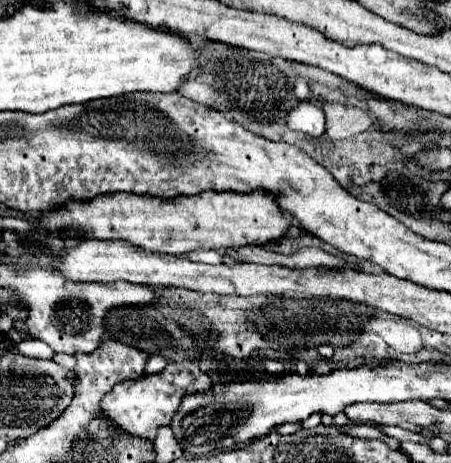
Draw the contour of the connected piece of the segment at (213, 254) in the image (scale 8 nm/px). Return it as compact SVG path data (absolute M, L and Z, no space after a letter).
M192 251L188 255L188 259L192 259L192 261L204 261L204 263L208 264L221 264L223 262L222 253L218 253L218 251Z

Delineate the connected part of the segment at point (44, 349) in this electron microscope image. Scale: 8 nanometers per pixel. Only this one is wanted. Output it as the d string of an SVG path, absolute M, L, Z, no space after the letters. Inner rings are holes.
M38 339L20 341L16 345L16 351L22 355L28 355L28 357L36 357L36 359L52 359L52 355L54 355L54 351L50 351L50 347Z

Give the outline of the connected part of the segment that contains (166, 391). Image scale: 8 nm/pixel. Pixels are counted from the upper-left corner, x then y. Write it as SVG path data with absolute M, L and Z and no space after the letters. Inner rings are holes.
M170 361L160 373L144 375L140 379L130 379L114 385L114 389L102 399L102 411L114 425L126 429L126 433L154 439L158 427L170 425L170 419L174 417L174 411L178 409L186 393L206 391L210 385L212 385L210 375L202 373L196 363Z

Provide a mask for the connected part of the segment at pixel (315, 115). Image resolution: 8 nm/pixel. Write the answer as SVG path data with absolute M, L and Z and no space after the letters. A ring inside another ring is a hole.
M302 101L288 115L290 129L302 131L310 137L322 137L324 133L324 111L310 101Z

